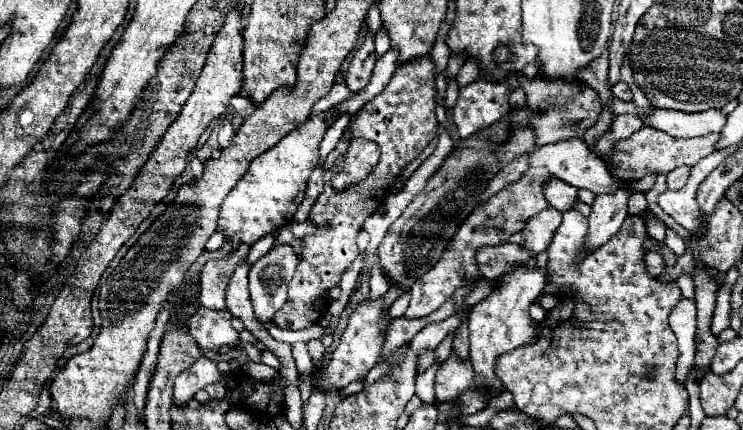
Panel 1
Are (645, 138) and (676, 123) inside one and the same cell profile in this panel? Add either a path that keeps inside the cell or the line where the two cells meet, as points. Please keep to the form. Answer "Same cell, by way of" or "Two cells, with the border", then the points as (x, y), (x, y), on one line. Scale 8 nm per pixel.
Two cells, with the border (644, 125), (662, 130), (669, 134), (669, 136), (673, 136), (673, 138), (689, 139), (712, 133), (721, 133)

